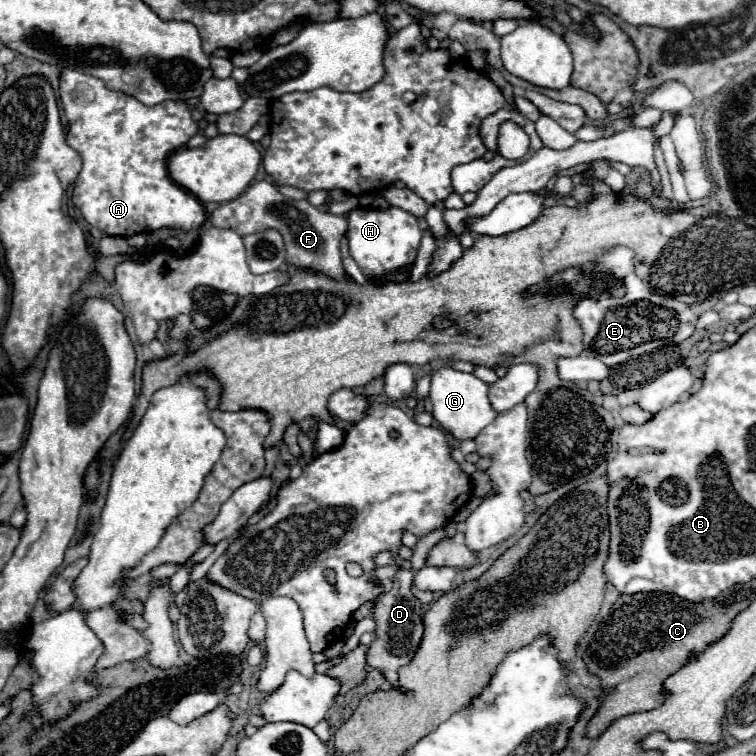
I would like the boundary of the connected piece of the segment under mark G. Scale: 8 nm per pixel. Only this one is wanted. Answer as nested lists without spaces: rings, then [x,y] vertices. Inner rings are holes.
[[[440,364],[432,370],[430,400],[432,400],[432,406],[434,406],[432,416],[456,440],[476,438],[476,434],[496,418],[496,412],[494,412],[490,400],[488,400],[488,384],[482,382],[480,378],[476,378],[474,374],[454,370],[446,364]]]

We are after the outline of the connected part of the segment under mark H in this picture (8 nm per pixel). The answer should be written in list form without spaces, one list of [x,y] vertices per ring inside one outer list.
[[[390,206],[386,210],[378,208],[356,208],[348,216],[348,246],[350,254],[364,272],[364,276],[384,282],[384,280],[404,280],[406,274],[402,268],[410,266],[416,260],[418,244],[422,238],[422,230],[414,214]]]

